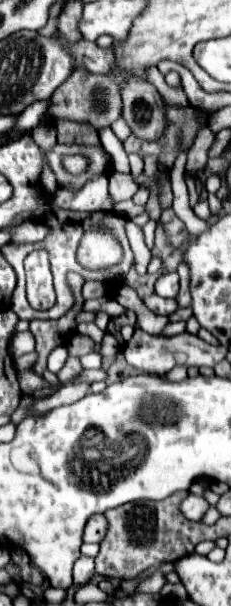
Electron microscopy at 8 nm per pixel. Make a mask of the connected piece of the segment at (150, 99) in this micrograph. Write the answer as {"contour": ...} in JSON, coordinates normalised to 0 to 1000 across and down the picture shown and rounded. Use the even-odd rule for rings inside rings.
{"contour":[[[563,125],[554,139],[537,139],[519,145],[519,158],[528,158],[528,172],[537,172],[537,195],[554,201],[554,208],[571,211],[571,218],[597,228],[632,228],[632,231],[675,231],[701,215],[710,215],[710,178],[701,178],[701,165],[684,149],[641,139],[632,132],[597,129],[597,125]]]}

